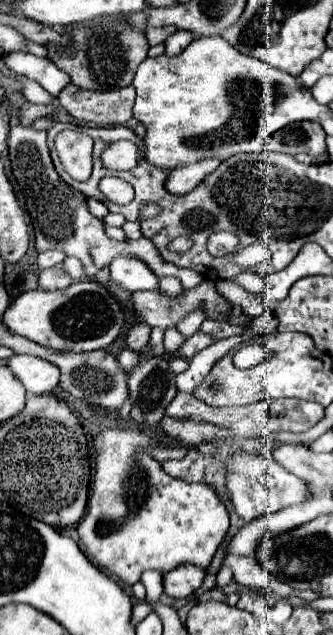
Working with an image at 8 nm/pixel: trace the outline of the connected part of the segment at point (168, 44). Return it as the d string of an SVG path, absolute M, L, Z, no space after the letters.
M177 30L175 34L171 34L167 40L165 40L165 54L167 56L179 56L191 42L193 42L193 34L191 32L185 32L185 30Z

